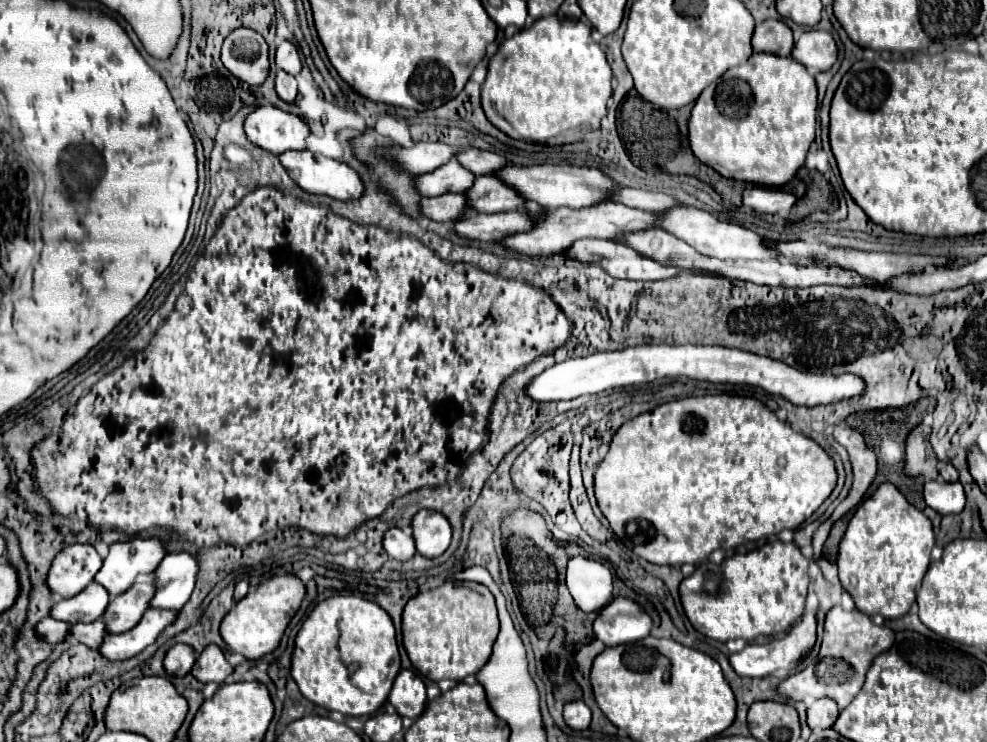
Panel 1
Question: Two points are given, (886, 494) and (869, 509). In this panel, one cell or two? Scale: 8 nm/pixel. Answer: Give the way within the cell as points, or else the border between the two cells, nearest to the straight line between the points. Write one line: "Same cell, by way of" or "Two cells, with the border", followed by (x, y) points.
Same cell, by way of (879, 503)

